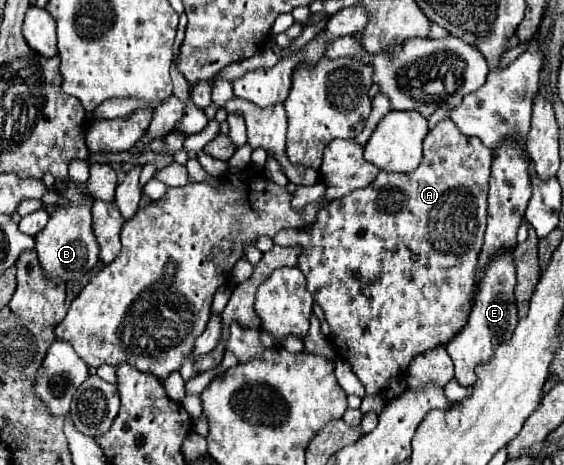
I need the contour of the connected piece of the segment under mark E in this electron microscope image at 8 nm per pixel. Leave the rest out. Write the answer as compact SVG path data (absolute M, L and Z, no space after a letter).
M508 249L504 251L504 255L496 255L496 259L488 263L488 267L484 267L484 279L480 279L480 291L476 291L468 327L464 327L456 337L452 337L446 343L446 351L454 361L456 381L460 385L472 385L476 381L474 367L478 363L488 361L498 343L510 339L518 323L514 287L516 287L516 265L512 263L512 249Z

